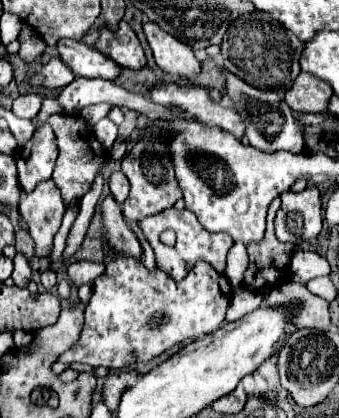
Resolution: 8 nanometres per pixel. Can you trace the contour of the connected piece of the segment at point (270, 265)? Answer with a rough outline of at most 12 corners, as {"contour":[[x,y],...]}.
{"contour":[[280,198],[268,208],[264,240],[248,244],[250,270],[244,286],[276,284],[288,274],[294,246],[274,236]]}

